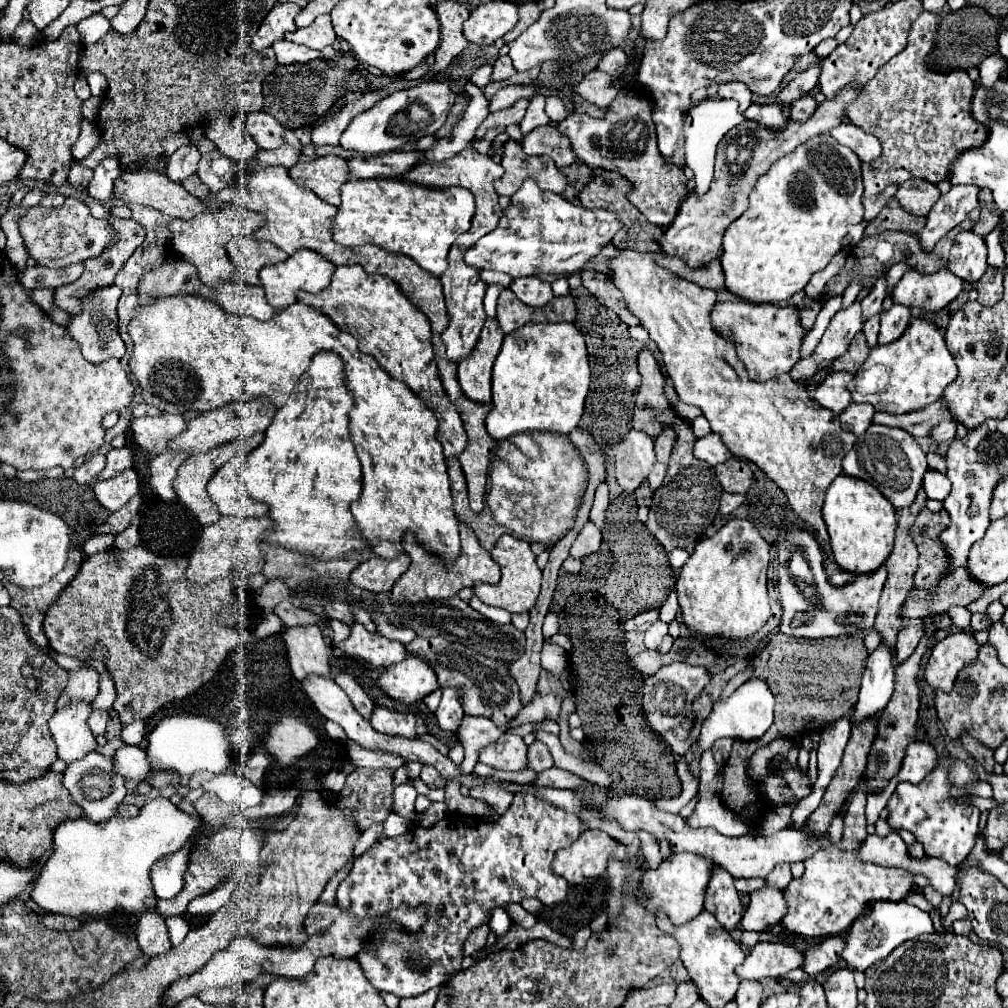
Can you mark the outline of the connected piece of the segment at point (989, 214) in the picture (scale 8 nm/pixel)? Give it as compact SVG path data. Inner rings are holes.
M986 191L978 193L978 203L980 203L980 221L972 227L972 231L980 237L986 237L1000 221L1000 209L994 205L994 201L990 199L990 193Z

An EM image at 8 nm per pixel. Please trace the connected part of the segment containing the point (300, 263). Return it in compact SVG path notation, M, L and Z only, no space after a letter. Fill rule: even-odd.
M298 251L294 257L290 257L284 263L278 265L270 265L266 269L260 271L260 283L262 289L266 293L266 299L272 307L276 309L284 309L292 303L296 303L296 293L298 291L308 291L308 293L318 293L322 289L326 289L330 285L332 273L334 273L334 263L330 263L324 257L318 257L318 253L310 253L310 251Z

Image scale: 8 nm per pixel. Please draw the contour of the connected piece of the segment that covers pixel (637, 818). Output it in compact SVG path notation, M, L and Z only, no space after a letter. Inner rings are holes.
M610 797L610 801L606 801L606 815L614 817L616 821L620 821L622 829L626 831L648 831L650 835L654 835L658 841L668 841L672 847L672 853L696 853L702 857L710 857L714 859L722 869L726 869L734 879L750 879L750 877L762 877L766 879L766 875L778 865L778 863L794 863L794 861L804 861L806 857L814 855L820 847L830 845L828 835L826 837L810 837L808 833L804 833L802 829L794 831L794 829L782 829L772 837L764 837L760 835L760 831L752 829L750 833L742 835L742 837L726 837L722 833L718 833L716 829L692 829L686 825L686 821L680 815L674 813L666 813L656 809L656 805L644 797L620 797L614 799Z

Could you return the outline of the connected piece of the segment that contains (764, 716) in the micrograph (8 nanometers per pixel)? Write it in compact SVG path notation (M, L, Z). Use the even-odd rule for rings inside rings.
M752 677L744 685L740 685L730 697L718 699L714 703L712 713L702 723L698 749L702 753L702 751L710 749L716 739L722 739L722 737L730 737L730 739L738 737L745 741L756 741L770 729L772 723L774 723L774 695L768 689L766 681Z

